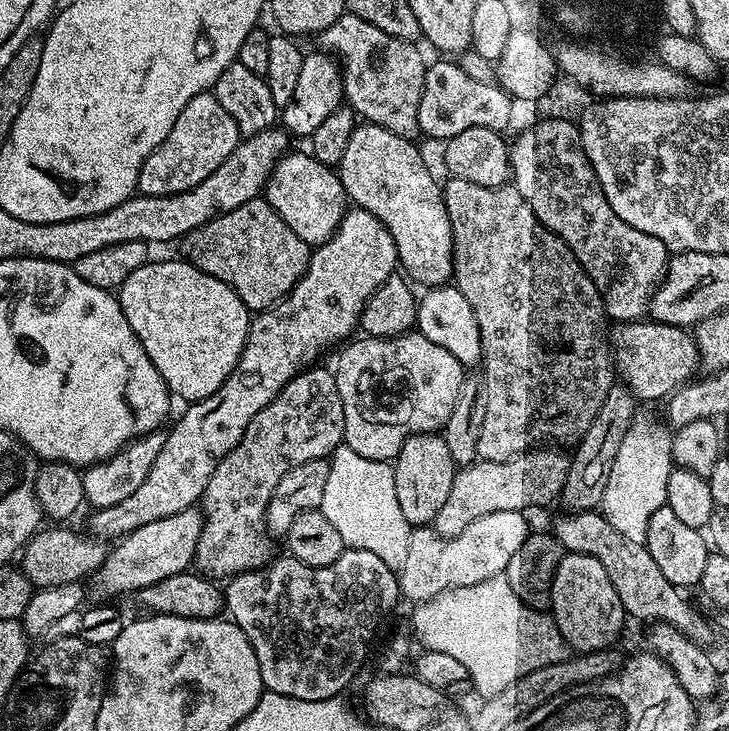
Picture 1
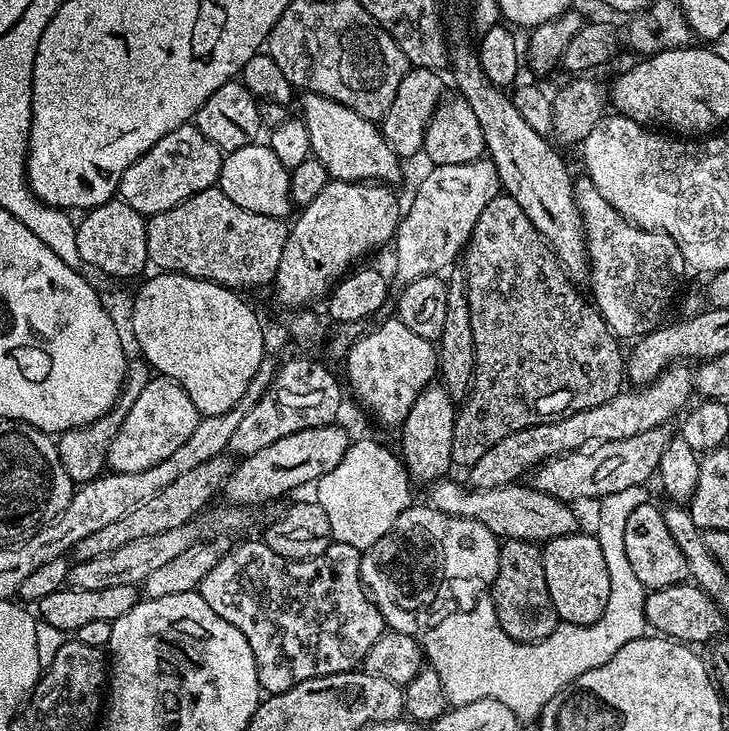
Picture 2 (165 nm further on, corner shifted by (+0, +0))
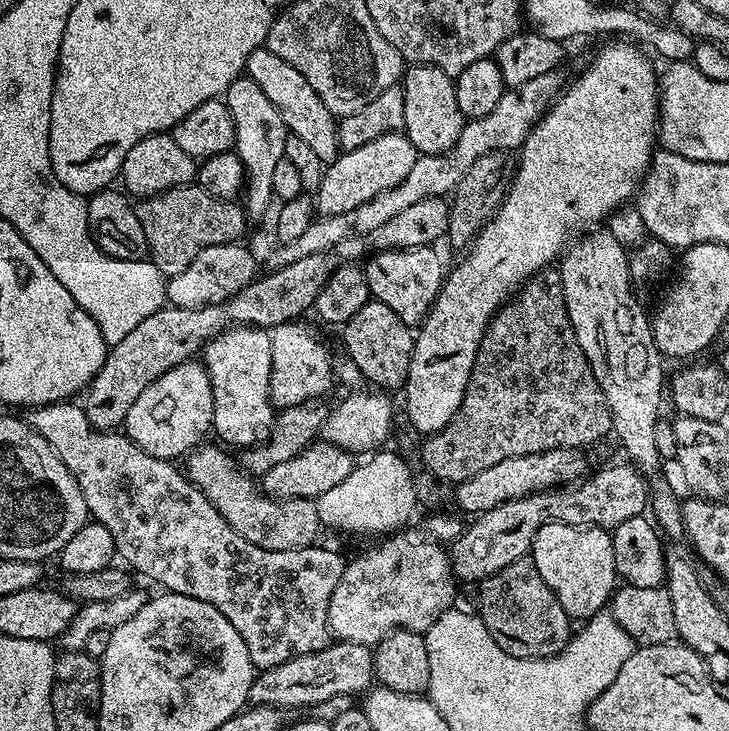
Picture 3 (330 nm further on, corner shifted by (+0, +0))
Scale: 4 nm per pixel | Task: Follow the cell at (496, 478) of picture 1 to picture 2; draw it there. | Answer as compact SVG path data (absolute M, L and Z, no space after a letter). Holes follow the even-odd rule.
M677 362L652 384L637 387L635 390L622 390L610 402L602 402L602 406L570 412L566 416L535 424L502 438L502 442L490 446L490 450L486 450L486 454L482 454L482 458L478 458L478 462L474 462L467 469L467 483L472 488L500 488L503 484L515 484L521 478L527 477L539 464L553 460L563 452L574 452L593 442L605 444L611 440L634 438L634 434L663 428L676 411L679 413L689 403L688 395L693 395L693 392L693 369L687 363Z

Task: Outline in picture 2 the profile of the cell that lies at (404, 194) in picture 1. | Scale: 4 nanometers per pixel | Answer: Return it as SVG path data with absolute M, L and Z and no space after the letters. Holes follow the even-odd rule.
M304 92L301 97L298 116L310 134L312 156L326 166L332 180L393 182L399 178L401 157L394 154L383 131L373 121L317 92Z

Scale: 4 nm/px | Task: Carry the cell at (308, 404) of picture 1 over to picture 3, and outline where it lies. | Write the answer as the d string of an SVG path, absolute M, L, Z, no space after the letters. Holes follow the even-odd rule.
M289 322L280 324L270 332L270 386L268 393L272 399L272 407L283 410L299 404L310 404L319 401L320 396L328 392L328 387L333 387L334 377L332 374L333 357L328 356L328 348L304 325L304 322Z

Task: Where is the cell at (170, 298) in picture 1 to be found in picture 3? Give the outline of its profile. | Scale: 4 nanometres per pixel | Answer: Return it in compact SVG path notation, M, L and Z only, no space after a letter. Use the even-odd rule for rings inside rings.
M233 326L223 332L216 333L202 349L202 363L208 369L208 377L212 383L214 394L214 414L211 431L217 432L223 443L237 444L237 449L251 448L260 444L272 432L274 409L268 393L270 386L270 335L263 328Z

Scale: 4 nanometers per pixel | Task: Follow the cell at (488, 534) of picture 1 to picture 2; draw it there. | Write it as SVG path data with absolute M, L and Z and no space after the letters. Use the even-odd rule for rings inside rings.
M416 502L398 514L391 530L361 555L360 581L391 631L416 636L438 626L442 615L440 604L452 604L448 606L465 612L491 589L498 574L500 546L501 541L482 522L442 514L442 510L434 510L427 503Z

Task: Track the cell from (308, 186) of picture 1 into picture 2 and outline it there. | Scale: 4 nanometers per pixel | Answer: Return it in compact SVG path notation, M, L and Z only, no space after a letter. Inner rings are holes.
M253 142L225 155L218 186L222 190L222 194L226 194L226 198L230 198L230 202L234 202L234 206L242 206L242 210L254 210L254 214L284 218L287 217L287 212L293 211L294 208L288 193L289 175L289 168L282 166L282 162L278 162L278 154L274 154L274 150L268 147L267 143Z

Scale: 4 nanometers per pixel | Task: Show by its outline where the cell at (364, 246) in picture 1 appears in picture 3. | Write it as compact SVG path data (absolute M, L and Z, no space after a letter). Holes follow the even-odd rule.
M403 131L382 134L382 138L374 138L374 142L358 146L358 150L340 152L336 159L323 169L321 185L314 193L315 211L321 217L334 216L346 210L354 210L364 202L370 202L376 194L390 190L390 186L398 186L398 182L402 182L402 178L410 174L417 155L416 148Z

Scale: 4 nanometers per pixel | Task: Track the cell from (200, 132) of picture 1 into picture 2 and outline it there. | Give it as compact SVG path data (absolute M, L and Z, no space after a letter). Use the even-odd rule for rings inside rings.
M195 123L183 124L178 126L178 130L170 130L166 138L158 141L150 151L142 154L142 158L138 158L125 170L118 189L119 199L134 206L134 210L138 210L142 217L162 214L162 210L170 210L170 206L178 206L178 202L213 187L219 181L224 157L225 153L221 152L218 146L214 146L214 142L210 142L210 138L206 138L206 134L202 134L202 130L198 130Z

